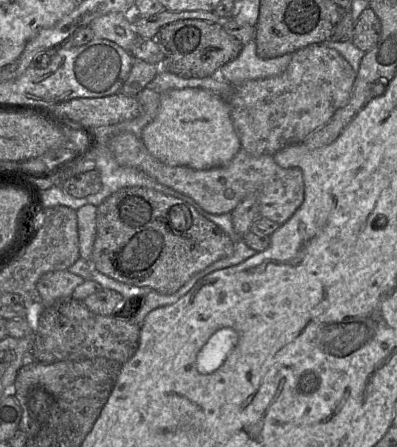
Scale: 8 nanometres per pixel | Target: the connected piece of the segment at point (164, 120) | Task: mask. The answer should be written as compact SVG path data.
M200 88L169 90L160 95L160 107L141 137L148 151L169 166L206 170L228 164L241 149L227 101Z

